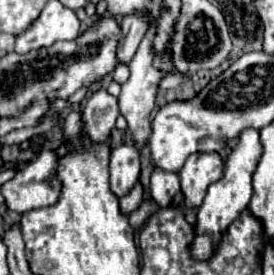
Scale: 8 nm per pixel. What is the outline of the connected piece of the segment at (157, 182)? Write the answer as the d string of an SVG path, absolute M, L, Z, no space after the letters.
M154 167L152 179L150 179L150 197L160 205L168 207L172 203L172 197L180 191L180 177L178 173L168 173L160 167Z

